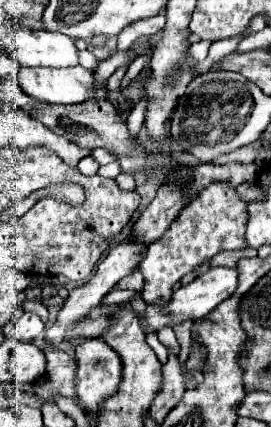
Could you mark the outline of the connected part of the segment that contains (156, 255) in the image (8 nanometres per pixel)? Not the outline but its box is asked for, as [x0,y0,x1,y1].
[140,182,248,304]

